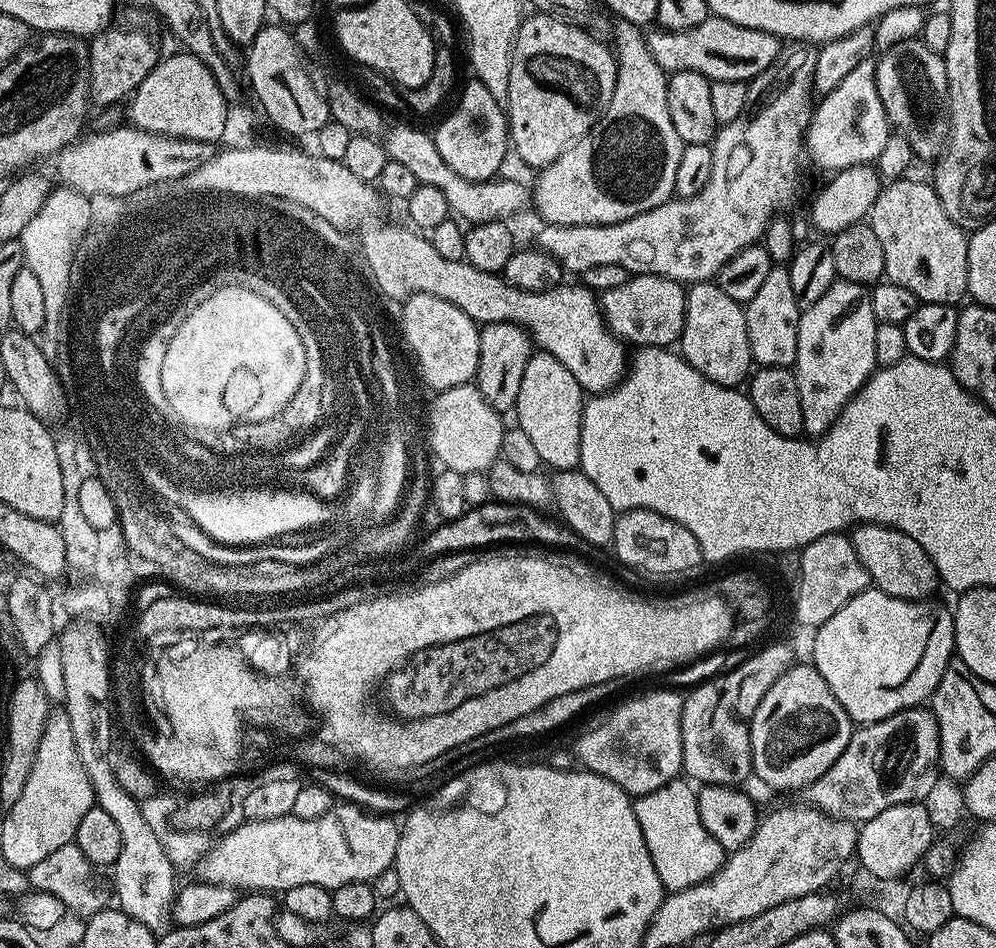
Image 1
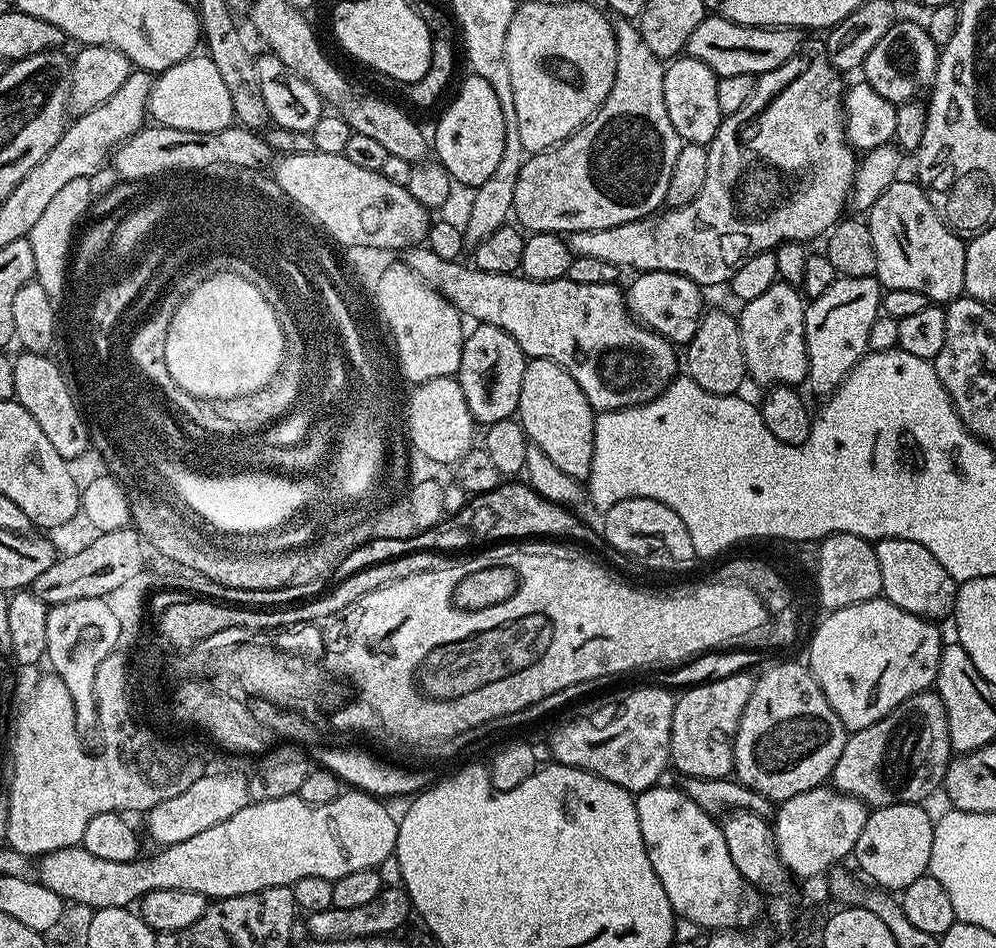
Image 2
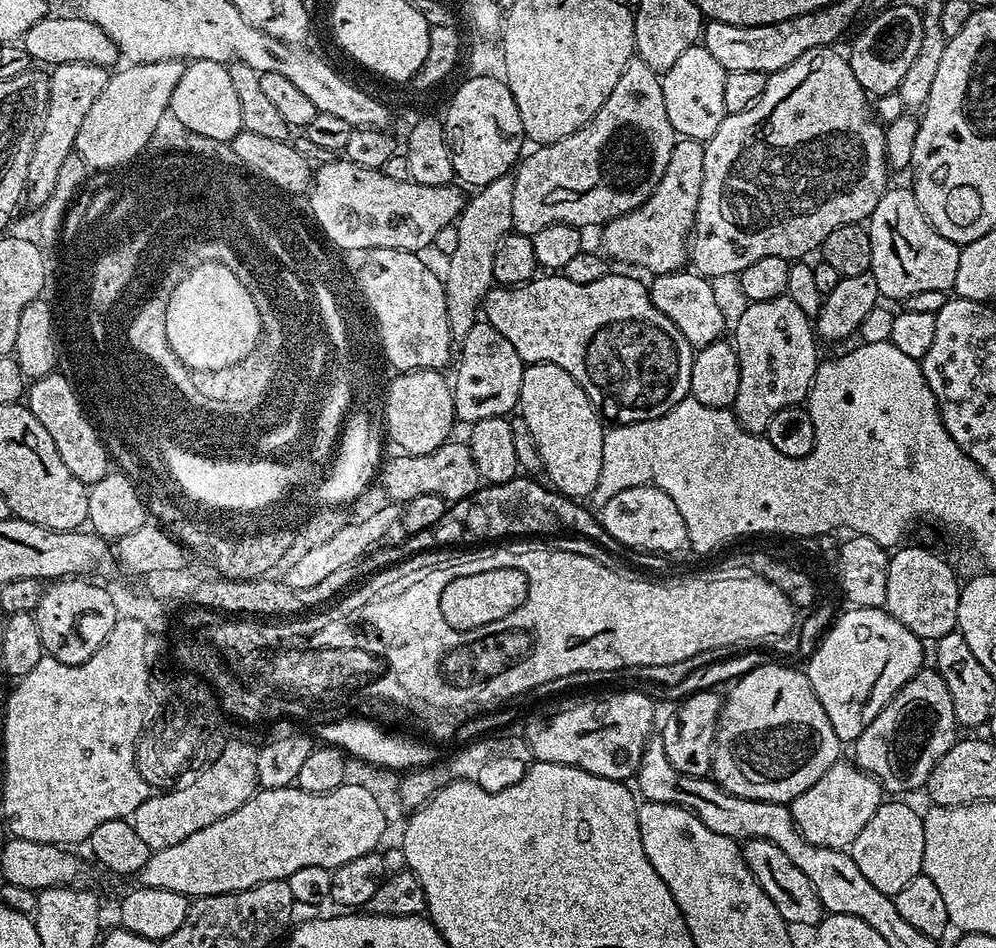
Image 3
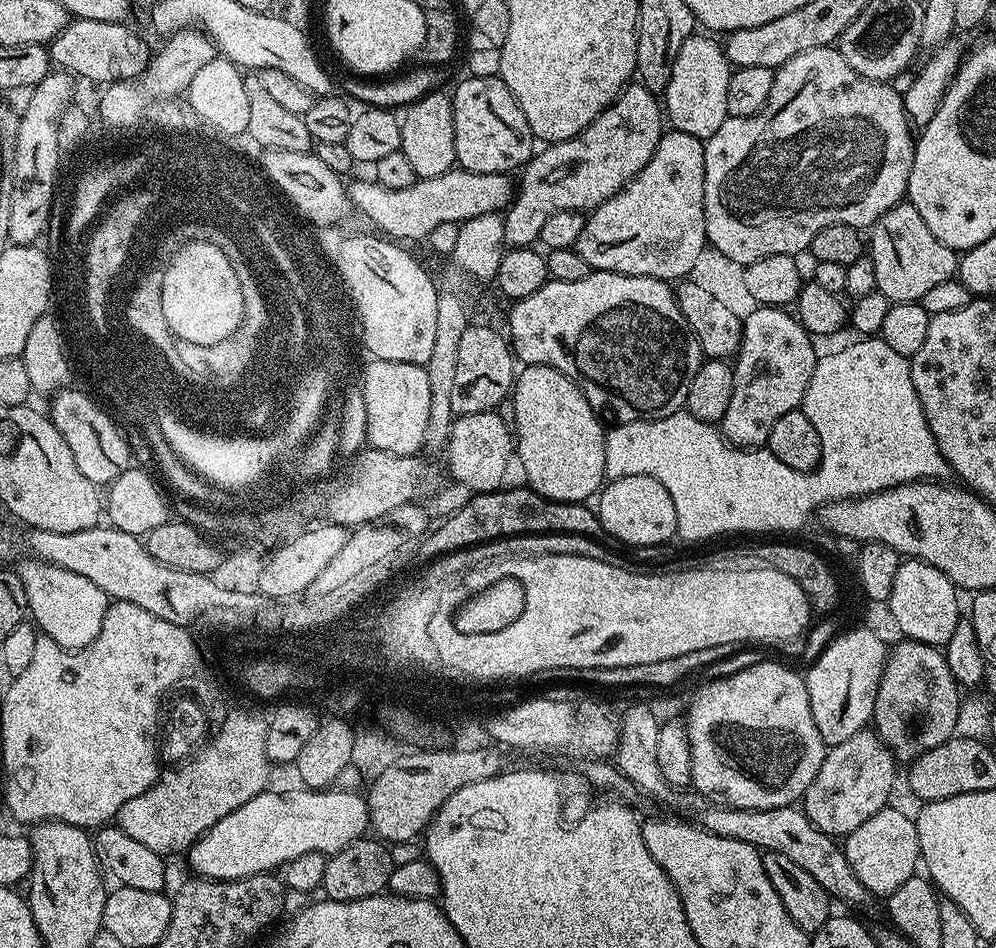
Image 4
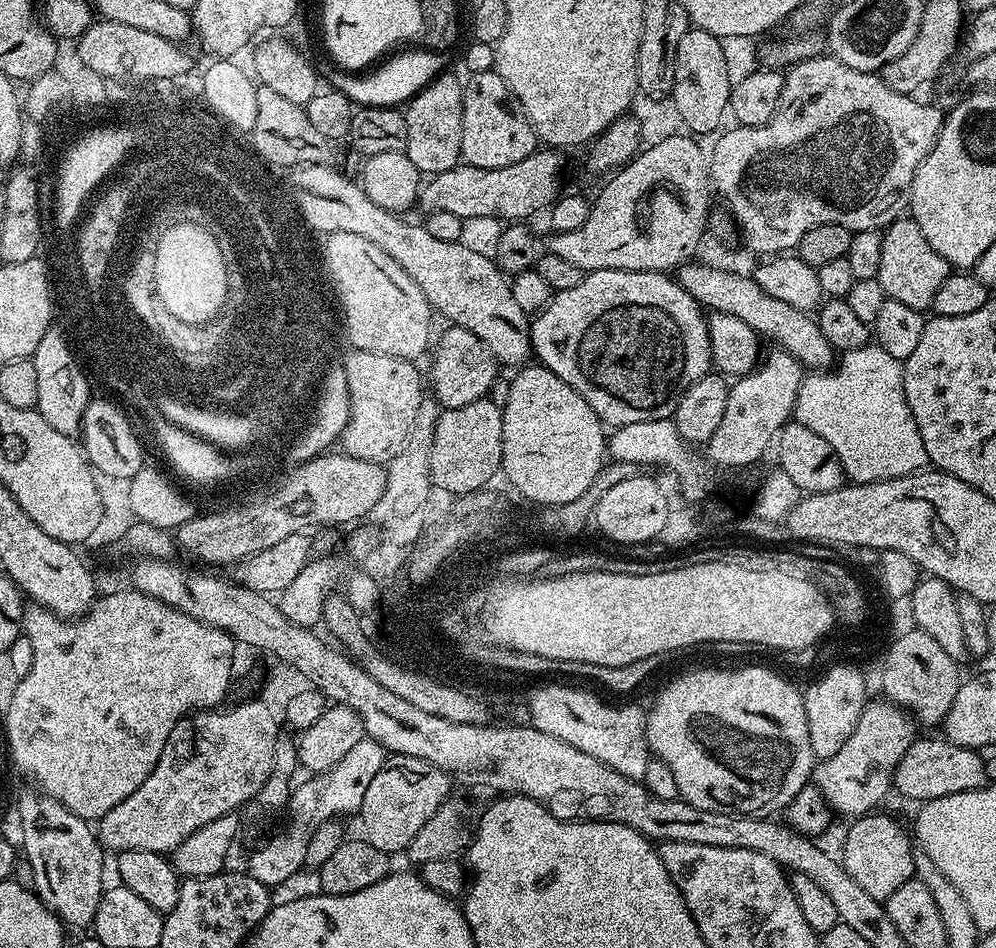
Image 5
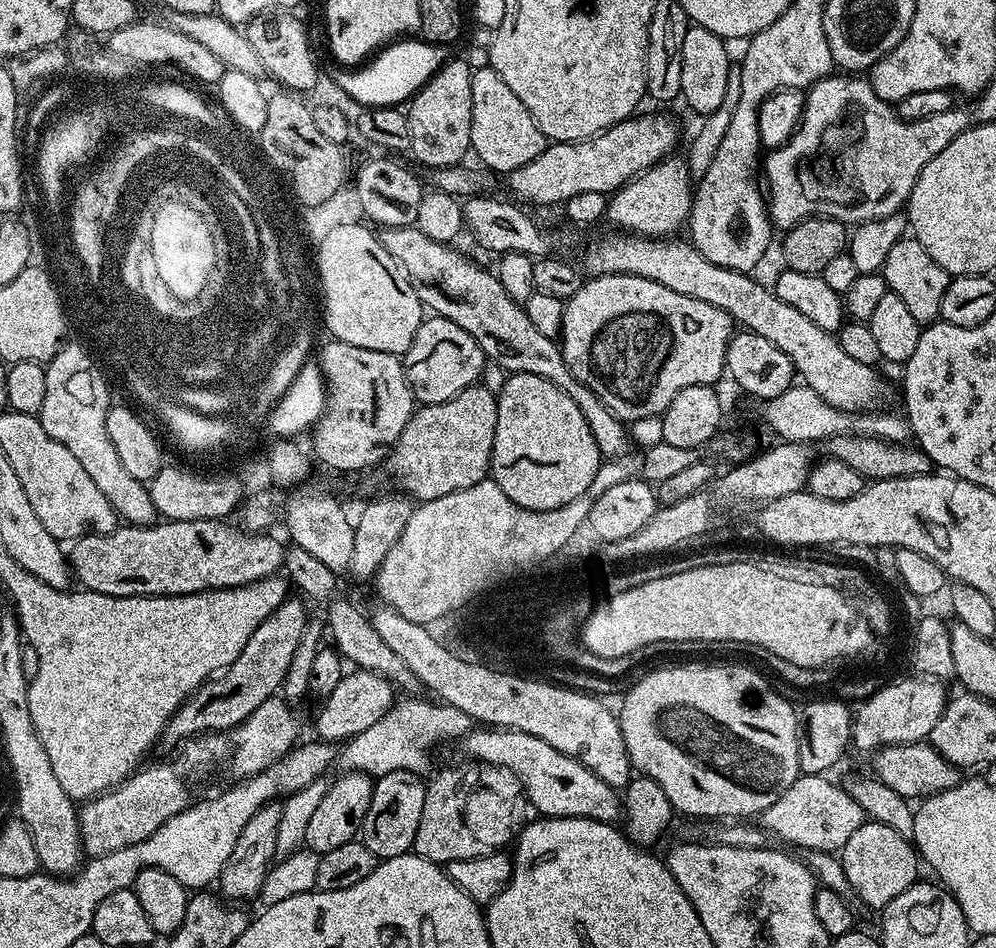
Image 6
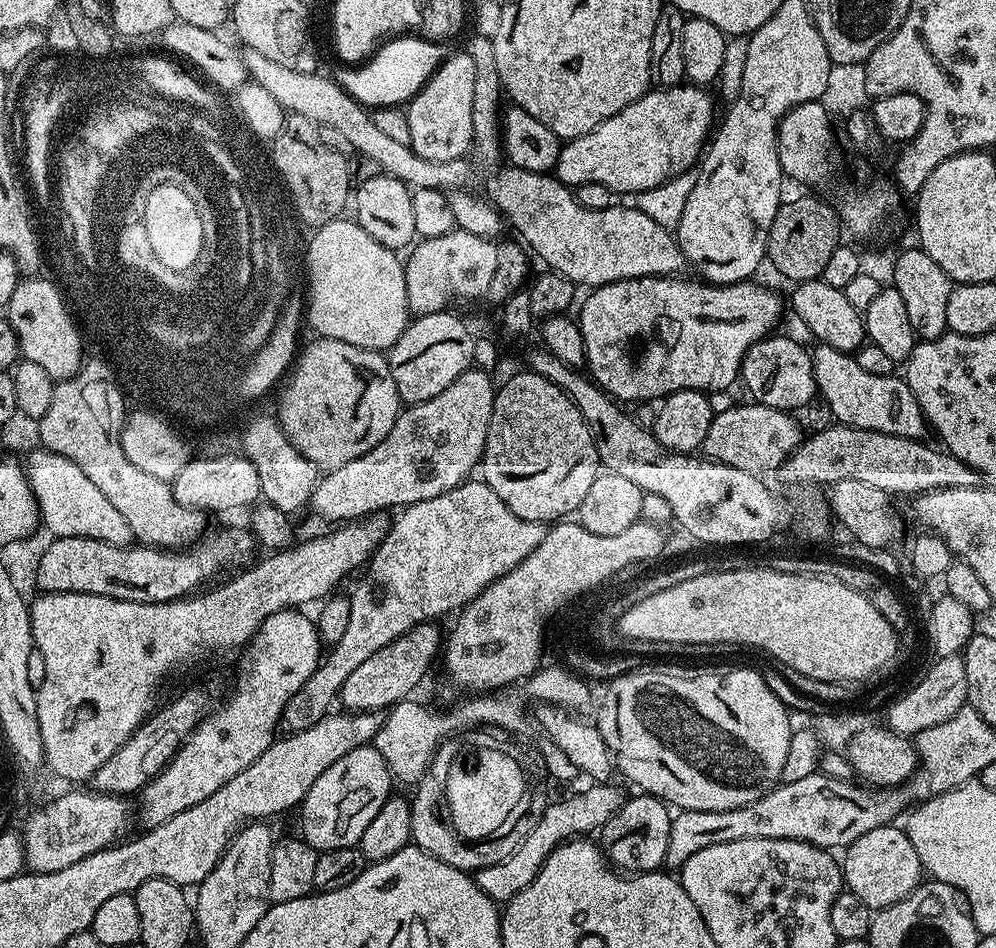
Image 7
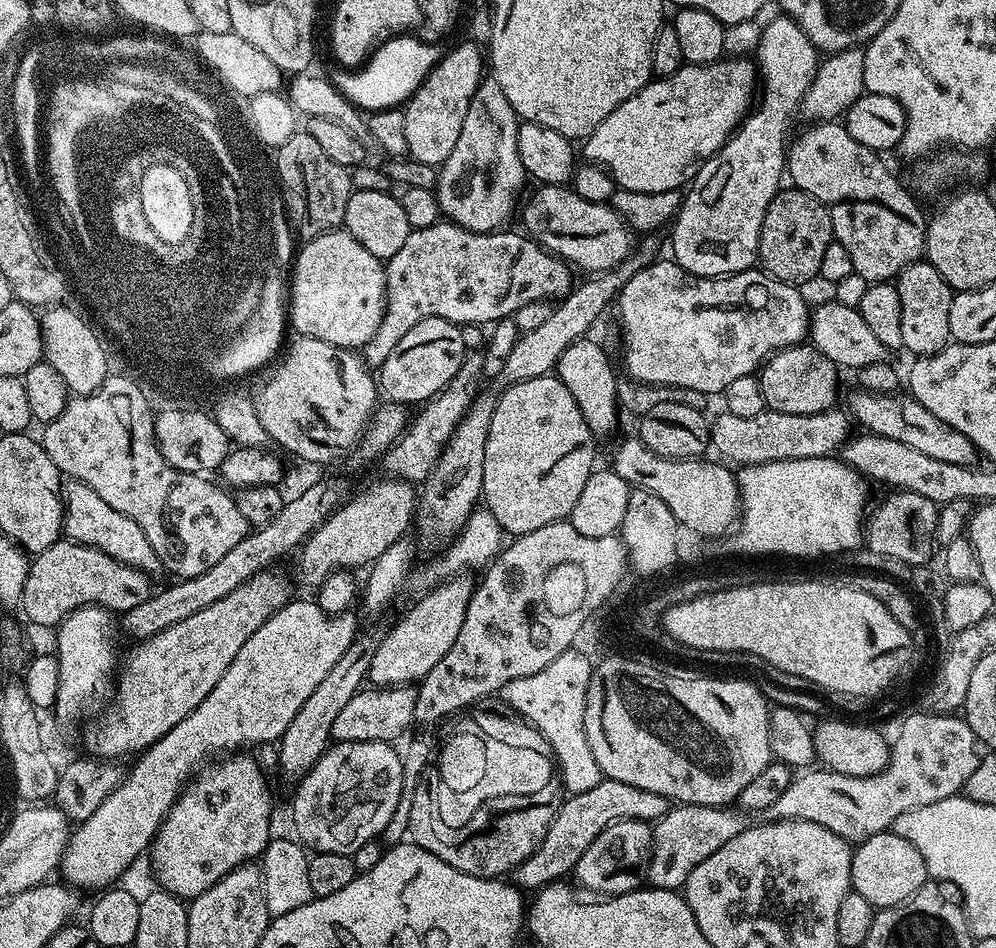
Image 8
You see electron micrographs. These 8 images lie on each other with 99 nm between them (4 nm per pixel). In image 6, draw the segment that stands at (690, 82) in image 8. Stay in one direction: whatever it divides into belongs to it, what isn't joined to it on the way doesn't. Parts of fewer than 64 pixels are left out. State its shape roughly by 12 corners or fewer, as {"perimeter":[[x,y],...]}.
{"perimeter":[[633,115],[507,173],[525,205],[616,192],[673,155],[675,126]]}

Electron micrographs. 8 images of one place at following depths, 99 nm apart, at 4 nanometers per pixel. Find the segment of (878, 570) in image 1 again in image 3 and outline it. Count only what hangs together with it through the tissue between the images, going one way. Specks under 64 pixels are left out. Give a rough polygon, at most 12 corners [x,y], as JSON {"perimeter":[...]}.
{"perimeter":[[928,548],[889,555],[884,608],[925,642],[957,631],[962,587]]}

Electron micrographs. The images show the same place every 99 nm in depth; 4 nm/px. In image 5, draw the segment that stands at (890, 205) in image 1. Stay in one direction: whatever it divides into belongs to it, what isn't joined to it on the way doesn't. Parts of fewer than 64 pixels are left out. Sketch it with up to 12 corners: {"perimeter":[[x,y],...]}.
{"perimeter":[[910,218],[883,229],[887,299],[924,312],[950,265]]}

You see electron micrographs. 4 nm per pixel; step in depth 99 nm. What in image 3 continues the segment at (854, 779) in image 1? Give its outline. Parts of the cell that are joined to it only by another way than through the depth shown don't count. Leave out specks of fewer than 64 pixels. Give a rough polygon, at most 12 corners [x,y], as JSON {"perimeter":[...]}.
{"perimeter":[[925,666],[854,742],[885,793],[927,785],[957,739],[954,698]]}

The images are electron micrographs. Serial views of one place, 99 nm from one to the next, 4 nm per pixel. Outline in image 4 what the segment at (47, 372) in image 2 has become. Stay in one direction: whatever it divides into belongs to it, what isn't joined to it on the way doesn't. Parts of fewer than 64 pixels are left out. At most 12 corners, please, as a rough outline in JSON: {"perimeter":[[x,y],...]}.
{"perimeter":[[71,388],[51,422],[84,477],[107,486],[134,455],[118,424]]}

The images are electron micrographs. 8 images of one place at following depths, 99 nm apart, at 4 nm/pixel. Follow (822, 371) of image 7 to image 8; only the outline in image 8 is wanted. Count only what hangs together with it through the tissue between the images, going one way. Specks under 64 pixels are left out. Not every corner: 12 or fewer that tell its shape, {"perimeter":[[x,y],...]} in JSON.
{"perimeter":[[855,391],[851,419],[929,458],[973,466],[966,434],[911,394]]}

